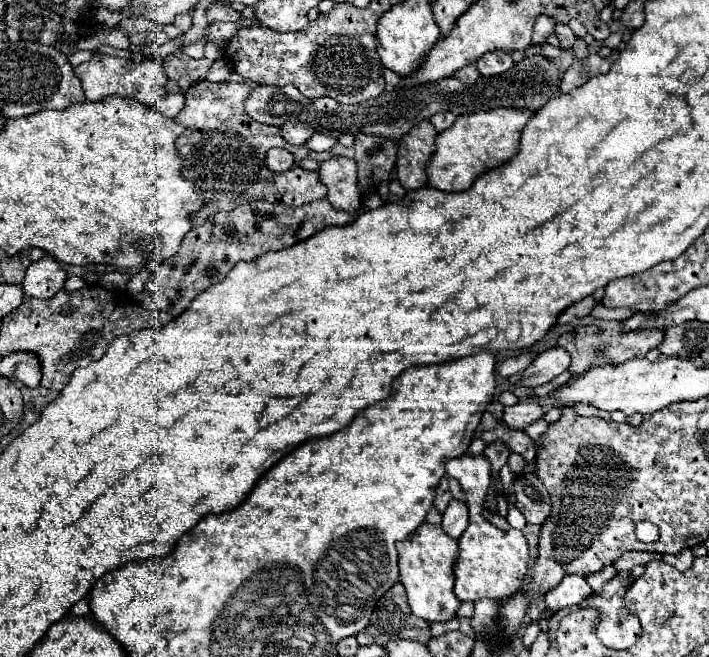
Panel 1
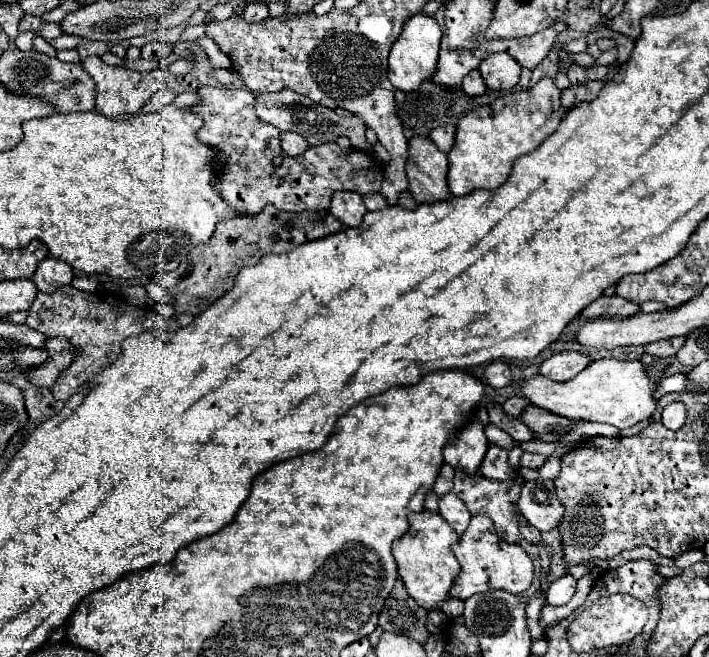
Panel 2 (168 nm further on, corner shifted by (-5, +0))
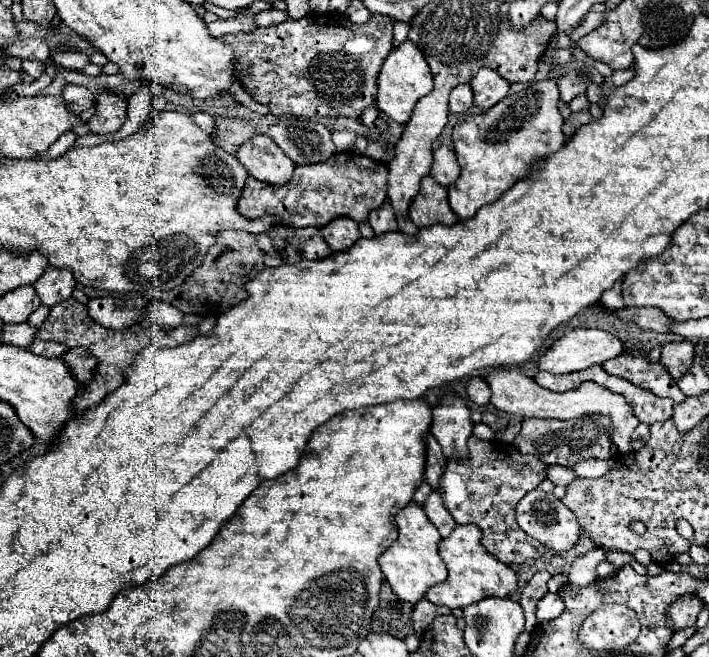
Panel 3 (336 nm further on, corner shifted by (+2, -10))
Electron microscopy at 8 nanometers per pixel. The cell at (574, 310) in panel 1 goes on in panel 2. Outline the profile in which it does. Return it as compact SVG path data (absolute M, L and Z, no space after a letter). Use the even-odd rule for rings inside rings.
M601 295L599 299L595 299L583 313L581 317L585 319L597 319L597 317L629 317L635 315L639 311L639 305L621 299L619 295L613 297L605 297Z

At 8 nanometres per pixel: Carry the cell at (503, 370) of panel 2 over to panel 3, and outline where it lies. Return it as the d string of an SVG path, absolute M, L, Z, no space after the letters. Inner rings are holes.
M472 377L466 389L470 401L478 403L478 405L488 405L490 403L490 387L486 385L486 381L482 377Z

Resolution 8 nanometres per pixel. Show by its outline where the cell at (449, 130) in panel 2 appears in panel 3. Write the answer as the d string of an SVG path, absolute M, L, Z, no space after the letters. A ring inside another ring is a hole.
M442 145L438 151L434 151L434 163L432 163L430 177L438 181L442 187L450 187L458 179L458 175L460 175L460 167L458 167L454 151Z

